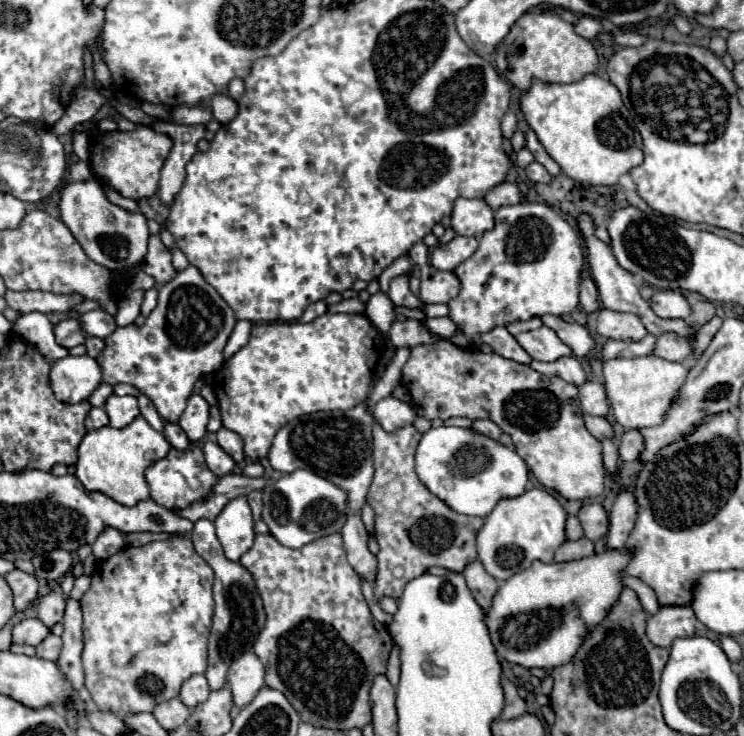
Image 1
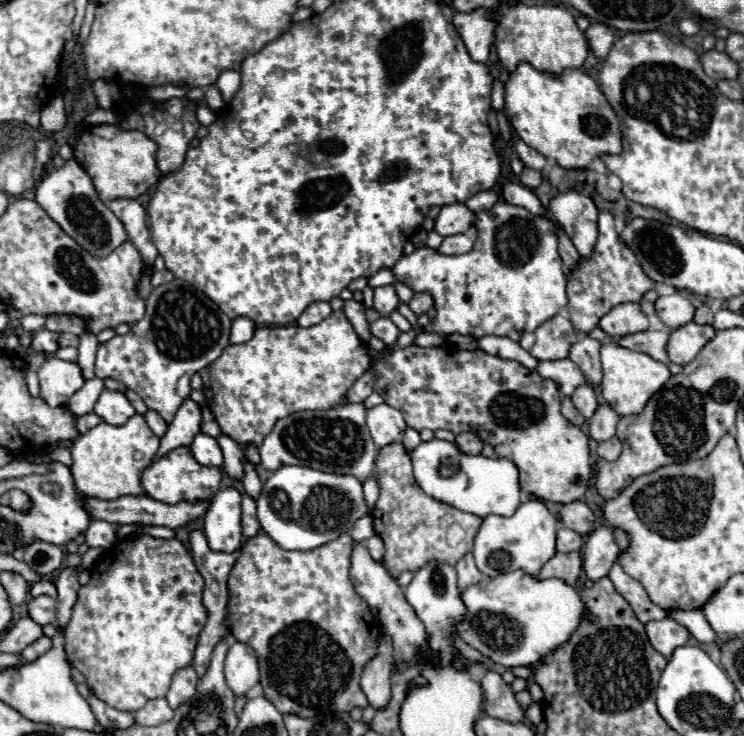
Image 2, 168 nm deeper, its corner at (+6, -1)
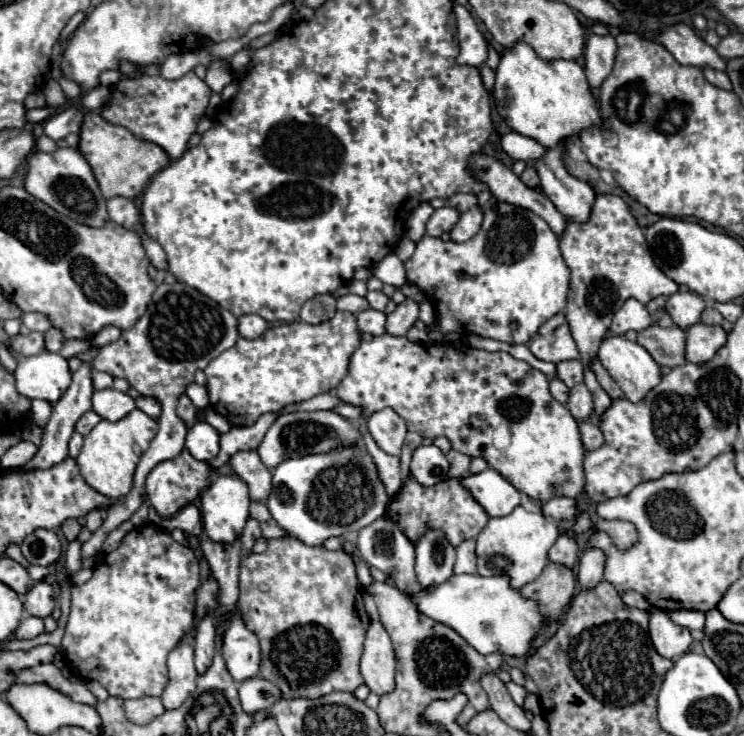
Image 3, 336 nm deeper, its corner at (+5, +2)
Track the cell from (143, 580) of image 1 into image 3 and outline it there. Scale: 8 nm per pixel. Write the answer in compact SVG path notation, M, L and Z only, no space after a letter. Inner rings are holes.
M136 526L124 536L122 544L94 568L86 584L72 586L72 610L60 644L60 654L68 670L82 682L100 682L110 696L124 700L160 696L168 682L166 658L194 626L194 590L198 586L200 566L188 546L174 542L172 536L158 526Z

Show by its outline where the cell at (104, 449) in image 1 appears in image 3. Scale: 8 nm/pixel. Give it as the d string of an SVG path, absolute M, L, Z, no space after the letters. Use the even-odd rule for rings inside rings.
M138 408L118 422L100 420L98 426L94 426L94 430L90 430L90 434L84 436L84 446L76 458L76 464L86 484L110 500L126 496L132 486L136 464L140 462L140 456L146 452L156 432L158 422Z

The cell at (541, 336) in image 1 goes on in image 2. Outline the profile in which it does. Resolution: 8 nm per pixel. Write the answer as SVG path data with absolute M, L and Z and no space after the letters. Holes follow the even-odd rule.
M555 315L539 325L535 331L523 333L519 343L539 361L557 361L569 355L569 349L577 339L579 335L573 329L571 321L563 315Z

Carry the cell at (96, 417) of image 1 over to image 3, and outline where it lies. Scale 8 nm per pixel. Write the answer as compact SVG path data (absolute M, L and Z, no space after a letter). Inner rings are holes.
M88 410L88 412L82 414L82 418L76 422L76 430L78 430L80 434L88 434L100 420L102 420L102 418L100 418L96 412Z

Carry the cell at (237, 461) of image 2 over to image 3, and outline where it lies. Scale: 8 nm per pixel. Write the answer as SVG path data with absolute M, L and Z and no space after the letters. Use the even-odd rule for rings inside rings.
M256 450L238 452L230 458L232 470L248 484L250 498L254 502L266 502L272 486L272 472L266 468Z

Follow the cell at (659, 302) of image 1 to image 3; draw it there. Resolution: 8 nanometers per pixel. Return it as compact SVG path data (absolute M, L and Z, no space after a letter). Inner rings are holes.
M690 290L676 292L666 302L666 312L674 320L674 324L680 326L682 330L698 324L700 314L702 314L704 308L706 308L704 298L700 294L696 294L696 292L690 292Z

